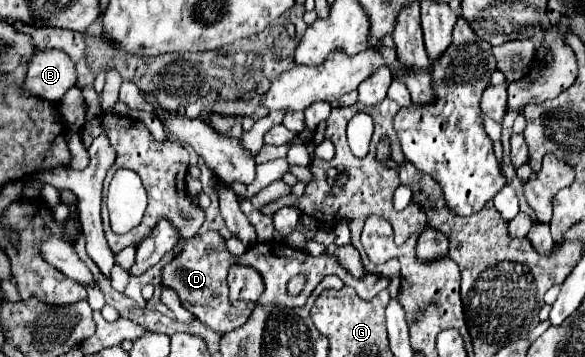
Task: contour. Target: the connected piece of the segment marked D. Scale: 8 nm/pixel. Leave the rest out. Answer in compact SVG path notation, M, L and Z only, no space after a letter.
M207 231L203 235L197 235L193 239L189 239L183 247L183 251L163 267L163 283L173 287L179 297L181 297L181 305L193 313L195 317L199 317L203 323L207 323L209 327L213 327L219 333L229 333L237 327L241 327L251 311L253 311L253 303L249 301L231 301L229 299L229 287L227 287L227 269L229 264L229 251L223 247L221 235L217 231Z

